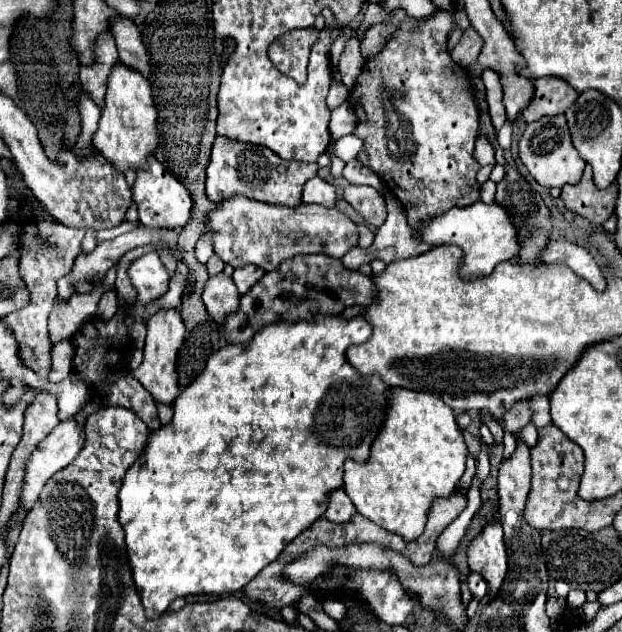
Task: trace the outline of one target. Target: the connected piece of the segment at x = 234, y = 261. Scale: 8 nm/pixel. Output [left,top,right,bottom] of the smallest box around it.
[206,196,358,272]

